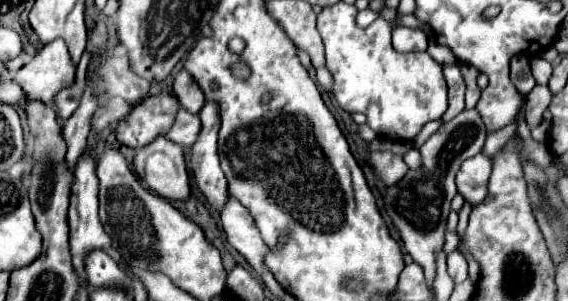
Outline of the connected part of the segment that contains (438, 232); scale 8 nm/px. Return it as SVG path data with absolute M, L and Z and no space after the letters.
M464 109L456 119L444 123L422 147L422 167L420 169L408 169L406 173L406 199L404 199L404 179L390 185L384 195L384 209L398 231L406 251L410 257L422 265L428 285L432 285L434 279L434 259L436 253L444 245L444 231L446 231L446 219L450 213L450 201L454 197L454 185L456 185L456 173L460 171L462 163L474 155L480 153L486 139L484 123L476 109Z

